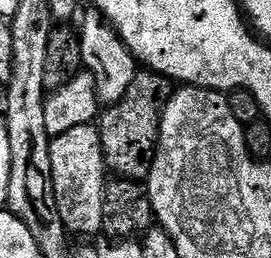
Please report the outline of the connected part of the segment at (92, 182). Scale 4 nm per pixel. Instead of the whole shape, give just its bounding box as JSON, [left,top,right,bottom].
[48,124,106,237]

